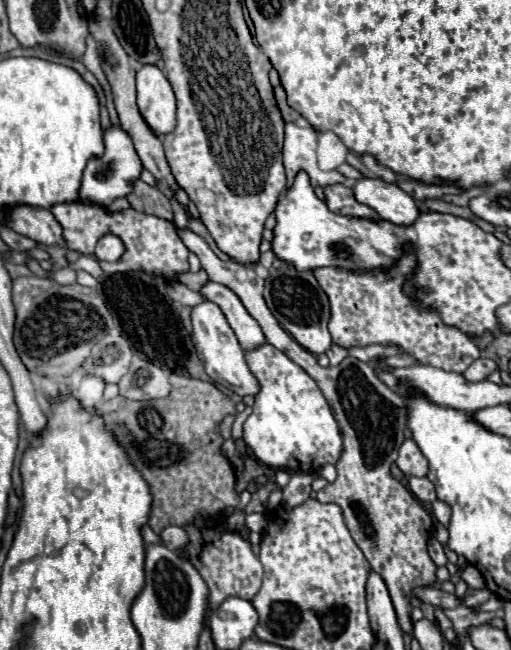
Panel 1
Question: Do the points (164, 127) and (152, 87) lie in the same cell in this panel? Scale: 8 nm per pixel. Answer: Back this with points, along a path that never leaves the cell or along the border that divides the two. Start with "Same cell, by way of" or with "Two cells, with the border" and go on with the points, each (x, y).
Same cell, by way of (164, 126)

